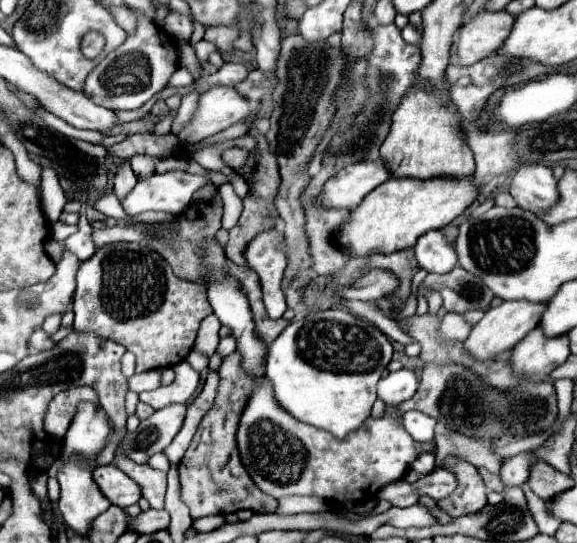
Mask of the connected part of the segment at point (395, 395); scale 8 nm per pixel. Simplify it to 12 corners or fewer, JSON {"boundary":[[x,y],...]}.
{"boundary":[[401,368],[381,378],[377,396],[401,404],[419,386],[413,370]]}

